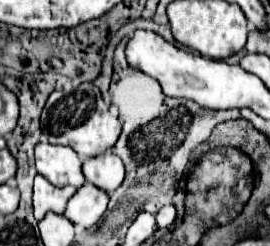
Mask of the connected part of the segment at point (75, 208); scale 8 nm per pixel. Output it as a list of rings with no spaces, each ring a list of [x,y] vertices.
[[[84,183],[68,201],[64,215],[78,225],[80,229],[88,229],[98,223],[98,219],[104,215],[110,195],[98,189],[96,185]]]

